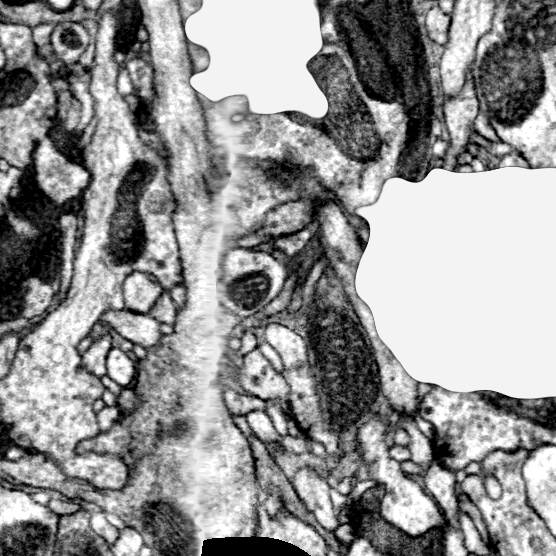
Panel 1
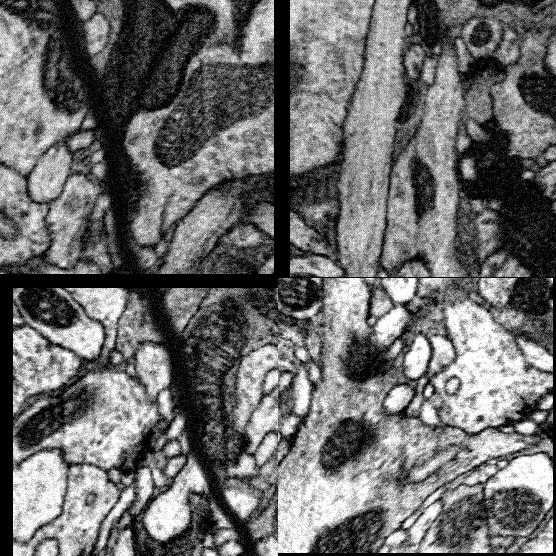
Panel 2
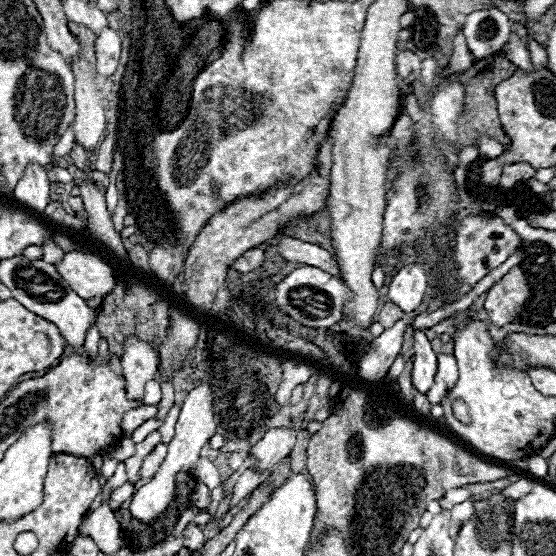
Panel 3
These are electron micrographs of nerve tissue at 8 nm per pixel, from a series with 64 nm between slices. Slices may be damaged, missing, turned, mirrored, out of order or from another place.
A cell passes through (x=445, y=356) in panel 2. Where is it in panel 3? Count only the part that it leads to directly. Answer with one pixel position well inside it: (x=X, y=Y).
(x=447, y=374)

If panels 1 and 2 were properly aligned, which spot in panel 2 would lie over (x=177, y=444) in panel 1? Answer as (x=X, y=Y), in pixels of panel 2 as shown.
(x=353, y=454)

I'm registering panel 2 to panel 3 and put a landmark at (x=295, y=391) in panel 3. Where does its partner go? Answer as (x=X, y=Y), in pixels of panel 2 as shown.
(x=264, y=438)

